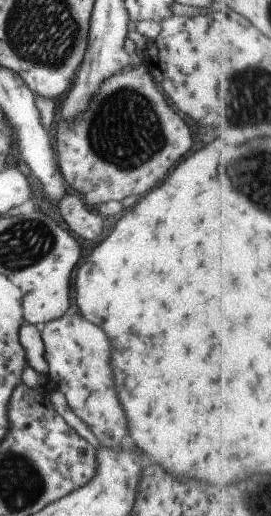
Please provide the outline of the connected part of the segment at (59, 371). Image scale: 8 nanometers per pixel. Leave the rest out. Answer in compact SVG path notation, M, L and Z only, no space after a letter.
M79 314L61 315L39 327L39 331L48 366L47 379L55 384L69 410L85 422L101 446L117 448L117 442L121 442L127 432L107 364L109 340L97 326L83 320Z

